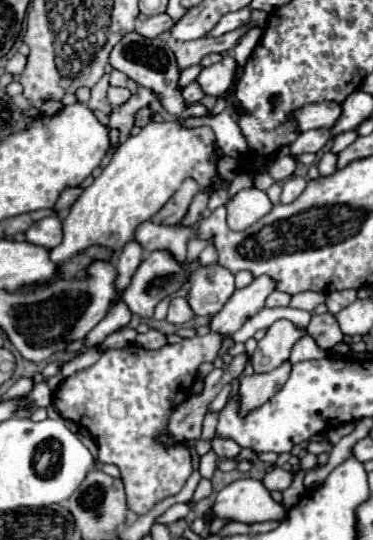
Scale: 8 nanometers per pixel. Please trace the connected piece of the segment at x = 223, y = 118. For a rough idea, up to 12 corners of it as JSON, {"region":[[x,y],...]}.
{"region":[[227,104],[217,116],[182,119],[184,128],[211,126],[225,156],[249,152]]}

